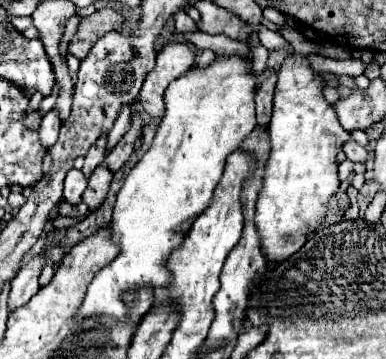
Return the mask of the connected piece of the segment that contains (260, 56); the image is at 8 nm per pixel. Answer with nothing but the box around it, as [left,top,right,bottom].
[248,40,269,74]

